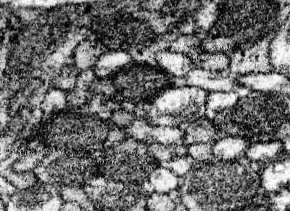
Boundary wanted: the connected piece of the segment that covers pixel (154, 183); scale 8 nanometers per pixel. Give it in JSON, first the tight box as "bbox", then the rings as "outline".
{"bbox":[141,167,180,194],"outline":[[[154,167],[154,171],[141,183],[142,189],[149,194],[152,193],[172,193],[180,185],[180,177],[174,175],[170,169]]]}

